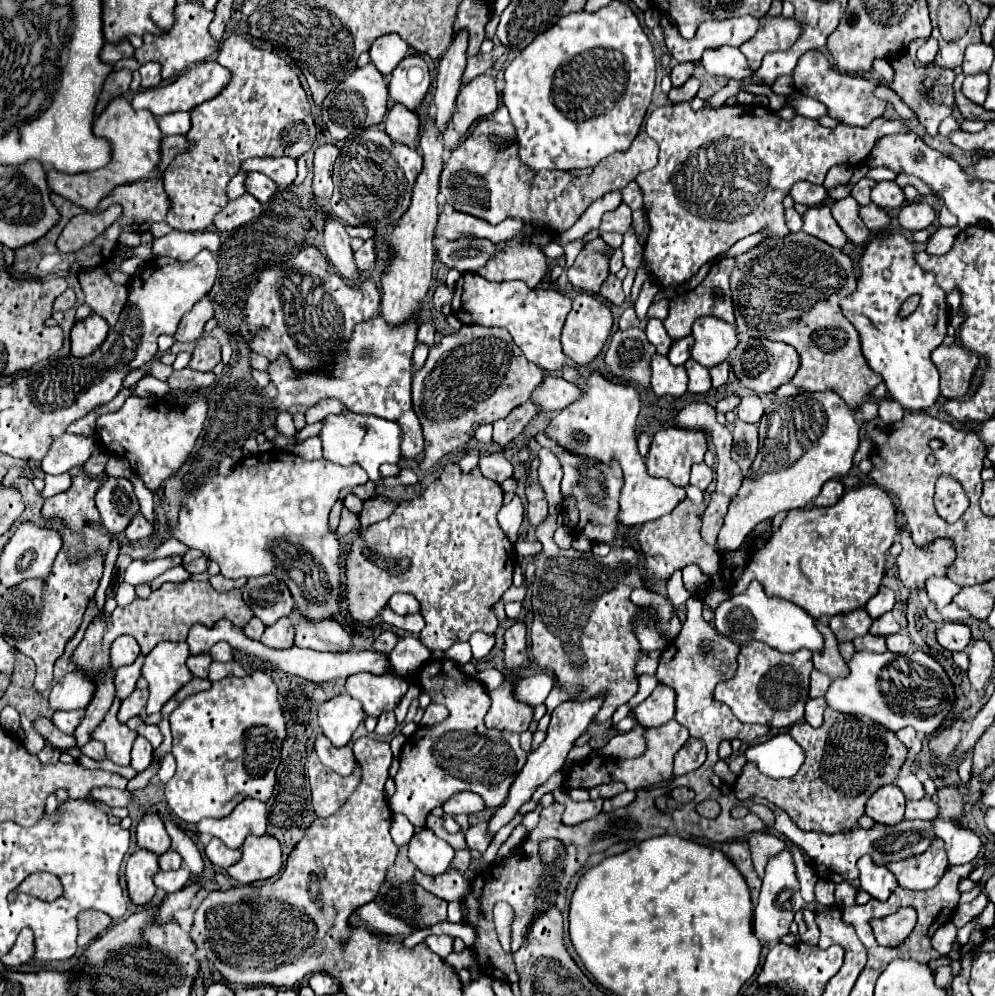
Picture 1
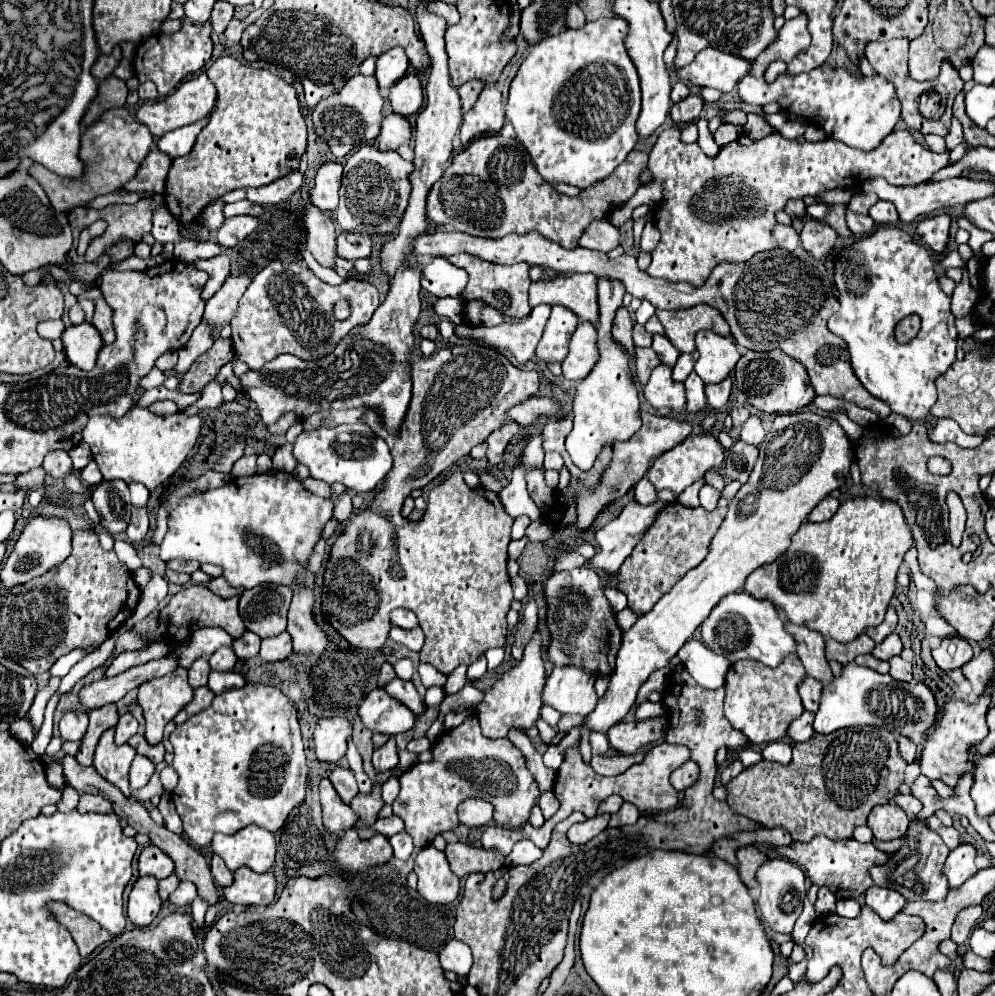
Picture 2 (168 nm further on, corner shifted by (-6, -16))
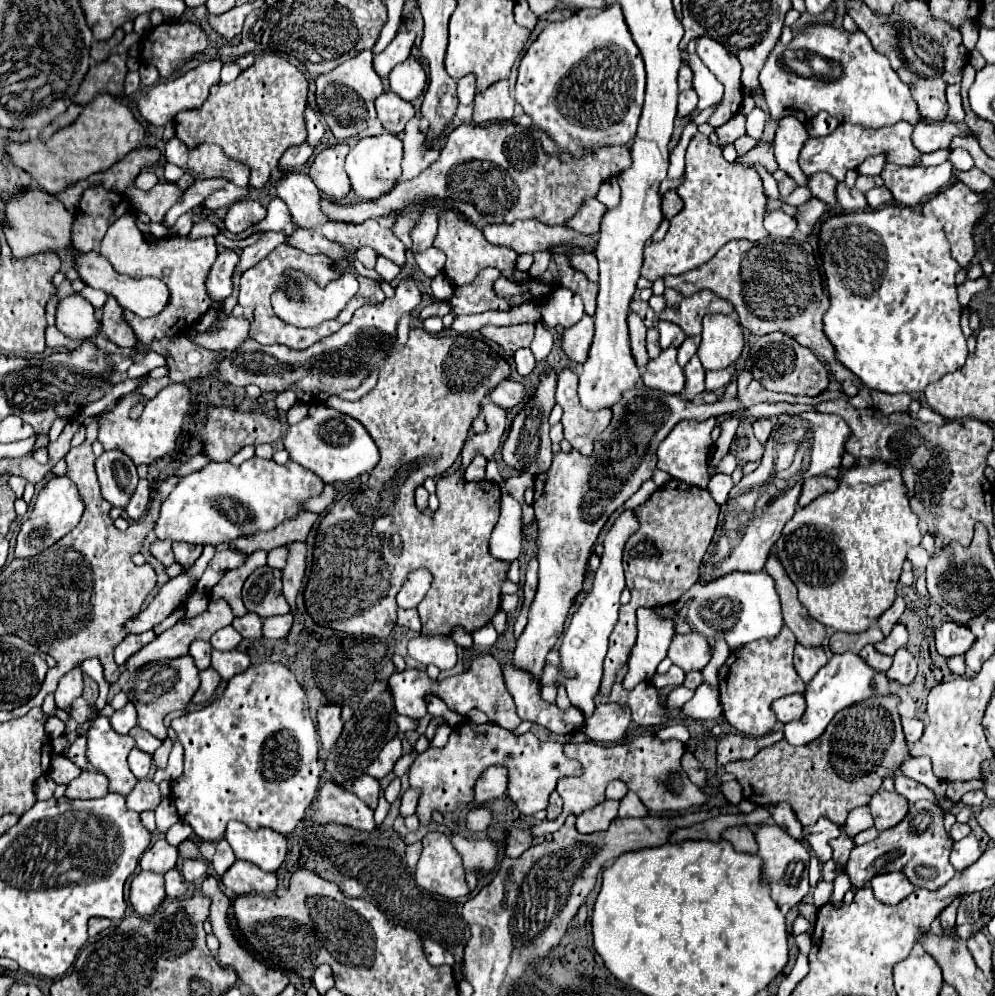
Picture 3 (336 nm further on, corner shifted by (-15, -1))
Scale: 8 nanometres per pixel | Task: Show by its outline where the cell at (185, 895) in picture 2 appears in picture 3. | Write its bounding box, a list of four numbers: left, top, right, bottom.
[180,859,208,883]

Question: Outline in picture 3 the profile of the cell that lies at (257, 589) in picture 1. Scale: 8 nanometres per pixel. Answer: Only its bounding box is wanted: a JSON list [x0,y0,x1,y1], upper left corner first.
[242,565,290,619]

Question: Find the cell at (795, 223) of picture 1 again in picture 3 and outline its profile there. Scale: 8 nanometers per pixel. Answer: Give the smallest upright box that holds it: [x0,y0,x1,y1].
[764,211,796,237]

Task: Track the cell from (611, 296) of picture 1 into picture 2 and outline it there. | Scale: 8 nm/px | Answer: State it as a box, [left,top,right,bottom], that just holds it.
[613,306,635,354]

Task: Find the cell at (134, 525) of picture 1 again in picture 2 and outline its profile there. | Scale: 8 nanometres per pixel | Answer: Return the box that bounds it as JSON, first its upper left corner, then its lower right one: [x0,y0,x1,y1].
[127,508,149,544]

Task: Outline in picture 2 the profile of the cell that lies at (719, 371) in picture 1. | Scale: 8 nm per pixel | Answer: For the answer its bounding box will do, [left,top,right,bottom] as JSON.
[705,378,731,408]

